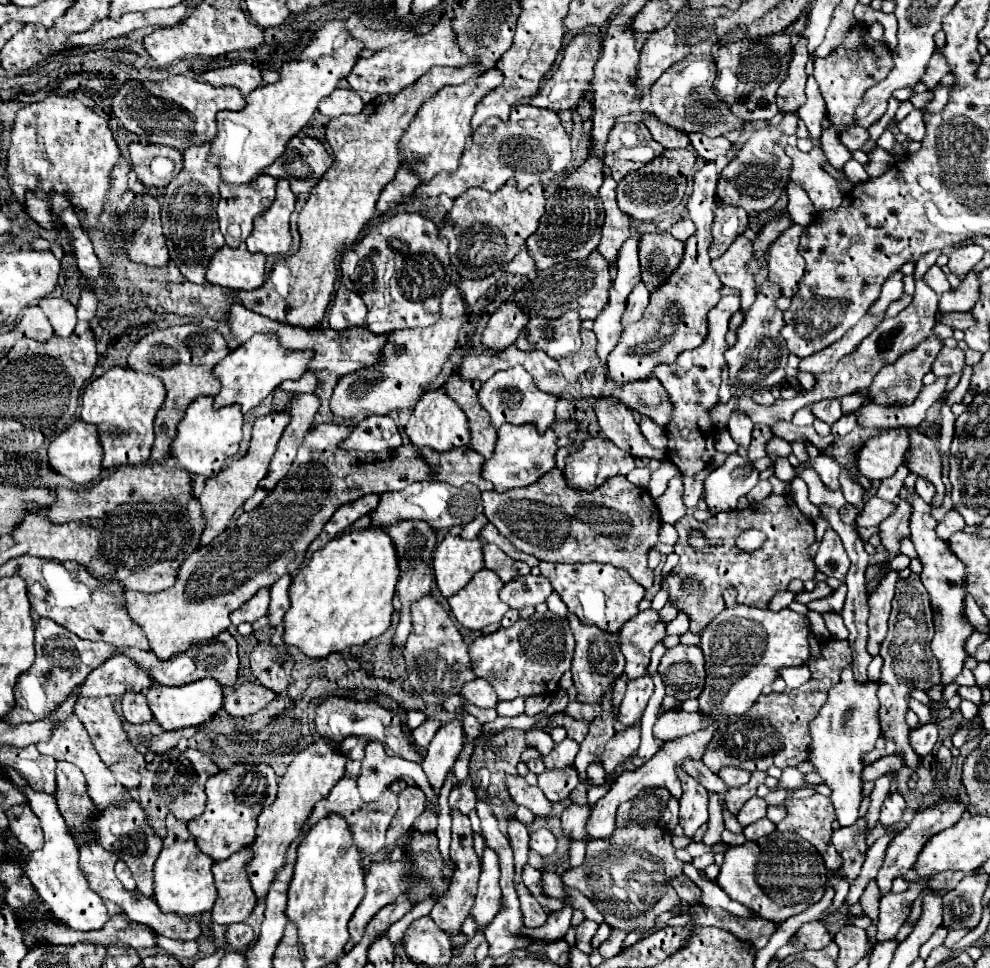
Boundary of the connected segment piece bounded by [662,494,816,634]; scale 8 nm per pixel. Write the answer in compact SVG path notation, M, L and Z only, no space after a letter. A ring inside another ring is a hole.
M770 494L766 500L758 504L750 504L746 510L732 510L712 516L706 522L698 522L692 514L682 516L676 524L678 530L678 544L676 554L680 560L696 560L696 574L690 574L688 568L676 568L662 580L662 588L670 592L670 600L678 604L682 612L690 616L690 630L702 632L726 606L722 600L722 590L732 586L738 592L736 602L754 606L754 608L768 608L772 596L780 590L788 590L790 580L800 578L802 582L814 578L816 566L812 564L812 556L808 546L814 542L814 524L798 510L790 494ZM750 528L758 528L766 532L766 542L760 550L746 554L736 548L736 538ZM692 530L702 532L706 544L712 544L702 550L694 550L688 544L688 536Z

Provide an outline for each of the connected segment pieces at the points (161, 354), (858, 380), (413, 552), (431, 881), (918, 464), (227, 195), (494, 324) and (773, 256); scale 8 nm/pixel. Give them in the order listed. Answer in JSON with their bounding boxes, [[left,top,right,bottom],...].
[[128,322,230,462],[709,250,942,428],[388,520,436,652],[348,832,454,942],[906,428,946,508],[216,174,278,248],[482,300,530,352],[768,224,804,296]]

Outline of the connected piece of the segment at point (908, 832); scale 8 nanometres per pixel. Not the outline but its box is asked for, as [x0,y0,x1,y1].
[876,800,966,896]

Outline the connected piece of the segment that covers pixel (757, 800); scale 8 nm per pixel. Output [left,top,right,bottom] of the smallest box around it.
[736,796,768,826]

